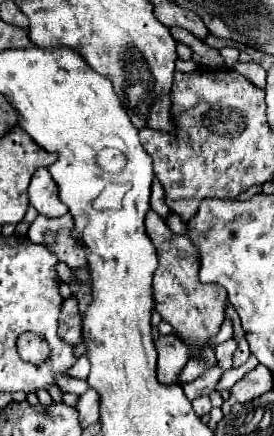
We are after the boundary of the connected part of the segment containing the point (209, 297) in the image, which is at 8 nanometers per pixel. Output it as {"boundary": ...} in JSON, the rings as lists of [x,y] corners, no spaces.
{"boundary":[[[148,212],[146,216],[146,232],[152,238],[158,250],[158,270],[154,272],[154,300],[156,312],[168,322],[174,332],[192,344],[192,358],[200,358],[210,338],[214,338],[226,318],[226,290],[218,284],[202,284],[198,278],[200,270],[200,254],[198,248],[190,242],[190,238],[174,234],[156,212]]]}

